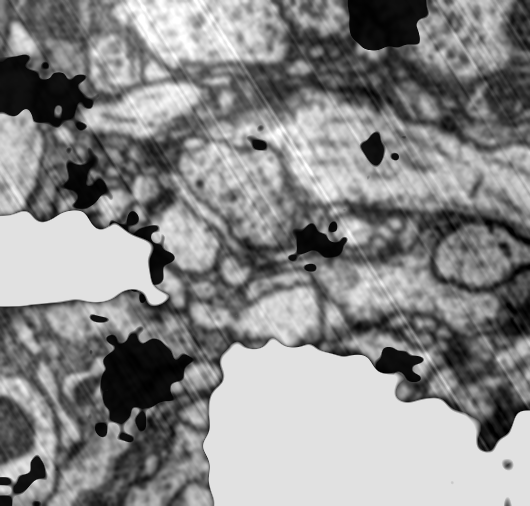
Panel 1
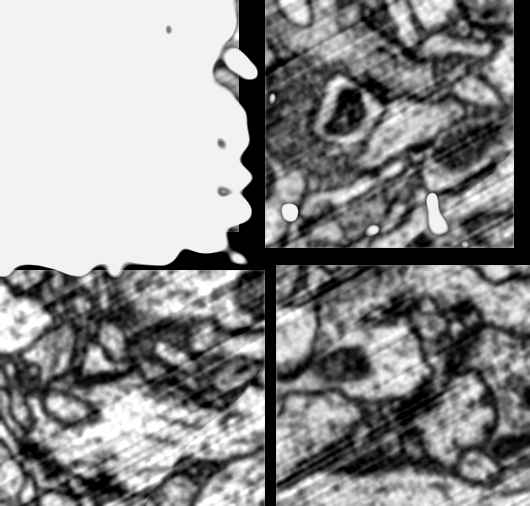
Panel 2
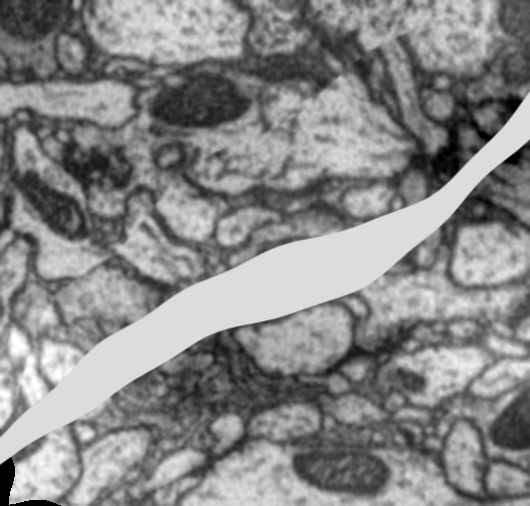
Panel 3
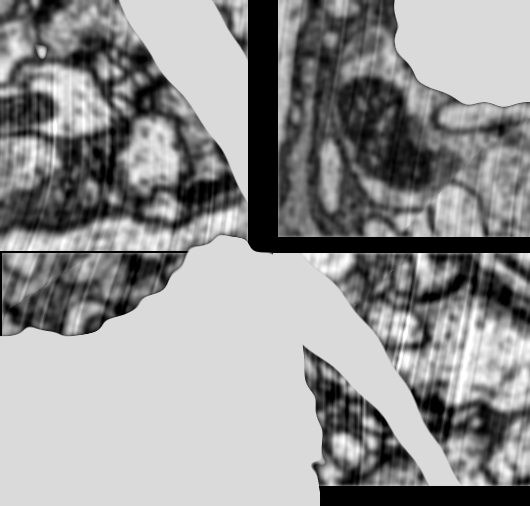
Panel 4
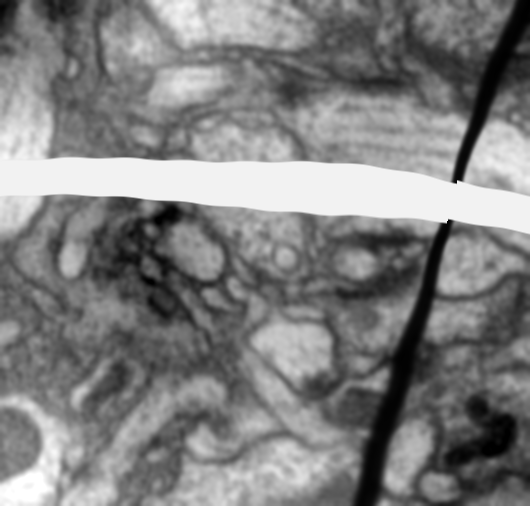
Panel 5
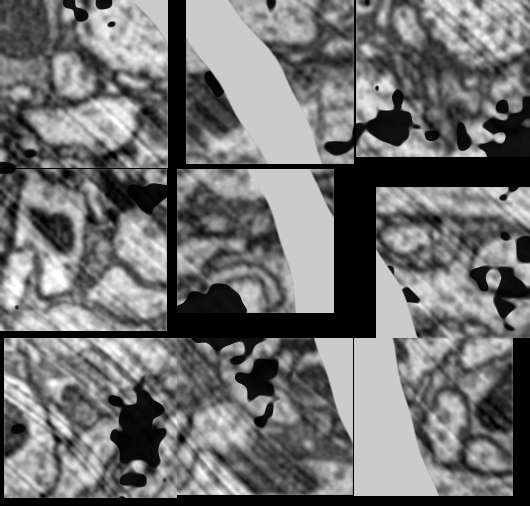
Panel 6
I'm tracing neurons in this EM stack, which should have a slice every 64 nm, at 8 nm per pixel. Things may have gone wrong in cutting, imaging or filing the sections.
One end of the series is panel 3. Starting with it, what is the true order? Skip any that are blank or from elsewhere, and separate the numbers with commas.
3, 6, 1, 5, 2, 4

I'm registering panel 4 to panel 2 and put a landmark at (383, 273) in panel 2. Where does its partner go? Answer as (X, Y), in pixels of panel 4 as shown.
(399, 470)

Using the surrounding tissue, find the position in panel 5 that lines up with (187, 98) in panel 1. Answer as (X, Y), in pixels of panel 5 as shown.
(198, 80)

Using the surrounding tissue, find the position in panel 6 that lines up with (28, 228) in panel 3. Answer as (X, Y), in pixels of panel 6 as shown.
(24, 249)

